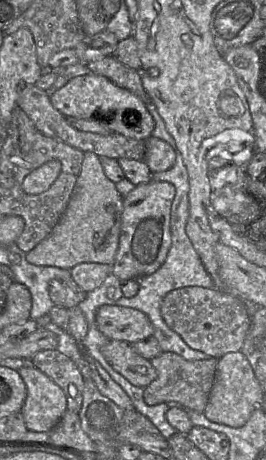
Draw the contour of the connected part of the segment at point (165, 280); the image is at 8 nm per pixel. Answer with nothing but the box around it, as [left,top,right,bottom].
[116,96,214,361]

